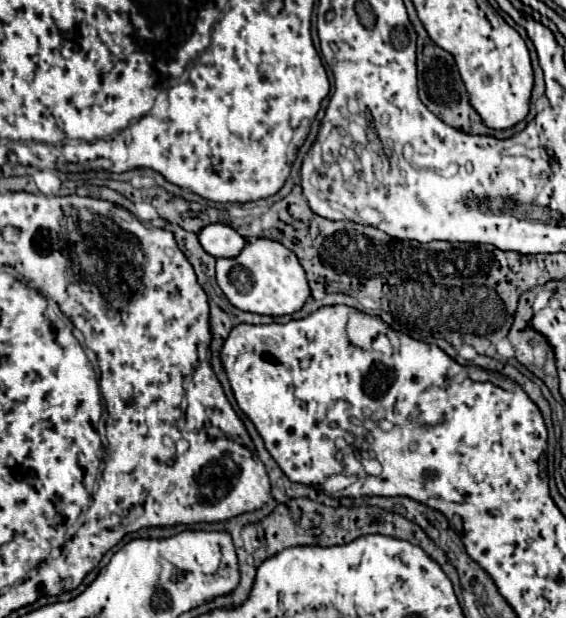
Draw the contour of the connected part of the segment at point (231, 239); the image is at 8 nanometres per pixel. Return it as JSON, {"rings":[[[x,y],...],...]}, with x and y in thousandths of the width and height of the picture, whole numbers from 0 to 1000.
{"rings":[[[394,361],[359,367],[348,377],[348,383],[355,400],[376,416],[419,416],[436,393],[419,374],[412,374],[405,364]]]}

